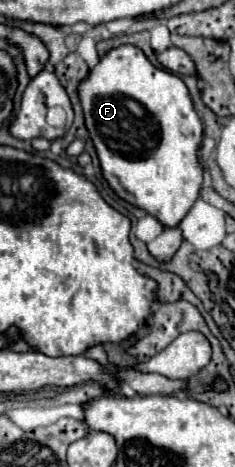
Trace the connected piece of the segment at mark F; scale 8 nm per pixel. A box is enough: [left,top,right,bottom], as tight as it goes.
[80,45,204,227]

